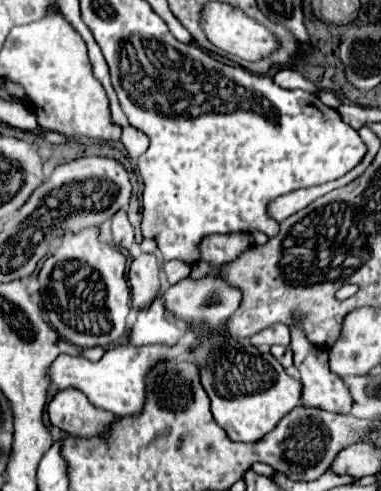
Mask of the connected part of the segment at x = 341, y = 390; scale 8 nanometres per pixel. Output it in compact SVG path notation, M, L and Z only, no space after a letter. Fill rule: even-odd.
M291 326L291 342L301 342L301 346L293 348L293 366L299 370L301 384L303 384L301 404L309 406L309 408L329 410L329 412L349 412L353 406L353 398L349 394L349 388L343 384L343 380L329 370L327 350L311 344L305 338L305 334L301 332L301 328L297 328L297 326Z

